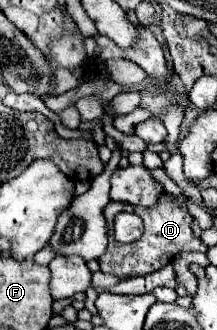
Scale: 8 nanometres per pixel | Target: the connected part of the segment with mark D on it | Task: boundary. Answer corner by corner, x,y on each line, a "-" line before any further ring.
163,194
155,208
141,208
141,206
133,208
133,212
137,216
141,216
143,224
145,224
145,232
143,232
141,240
137,240
133,244
119,244
117,240
113,240
113,218
117,212
121,212
121,202
109,202
105,208
105,220
107,220
107,228
109,228
109,246
107,246
105,254
99,258
101,272
107,272
107,274
113,274
119,278
131,278
131,276
143,276
143,274
155,272
155,270
167,266
175,254
185,252
187,246
191,244
191,240
195,238
195,234
191,230
191,222
193,222
191,214
171,194

